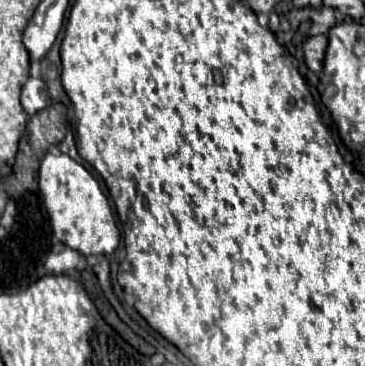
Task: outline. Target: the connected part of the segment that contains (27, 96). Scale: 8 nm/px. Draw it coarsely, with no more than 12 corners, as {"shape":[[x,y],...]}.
{"shape":[[30,77],[22,87],[22,107],[38,113],[48,101],[46,83]]}

